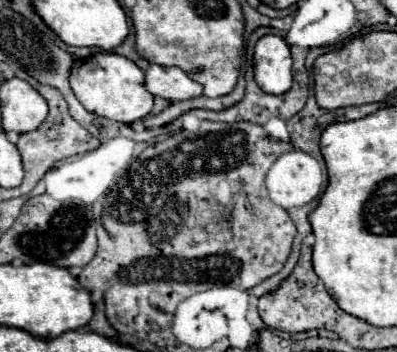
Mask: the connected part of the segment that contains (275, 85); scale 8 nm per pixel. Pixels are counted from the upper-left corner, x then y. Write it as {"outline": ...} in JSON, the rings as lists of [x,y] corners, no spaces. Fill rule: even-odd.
{"outline":[[[263,35],[253,53],[253,75],[257,85],[273,95],[289,91],[291,79],[291,51],[283,37]]]}

